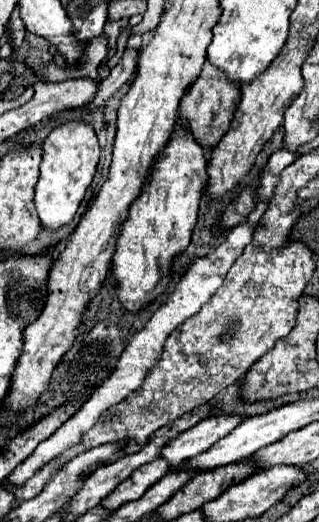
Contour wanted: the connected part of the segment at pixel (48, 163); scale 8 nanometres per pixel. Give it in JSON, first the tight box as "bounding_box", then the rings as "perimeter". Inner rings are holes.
{"bounding_box":[34,121,100,231],"perimeter":[[[66,121],[50,131],[42,147],[40,179],[34,191],[34,205],[42,227],[56,231],[72,221],[86,195],[86,187],[92,183],[98,159],[100,145],[92,125],[84,121]]]}

